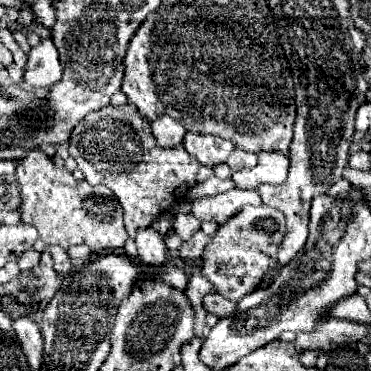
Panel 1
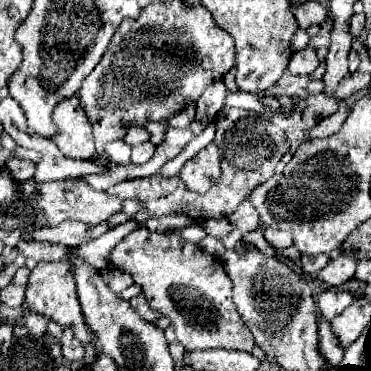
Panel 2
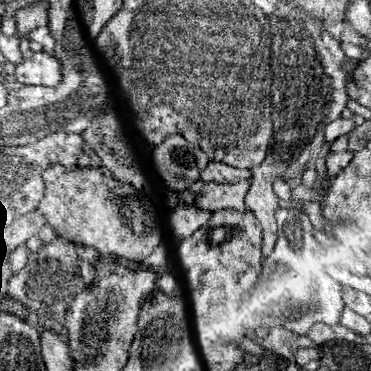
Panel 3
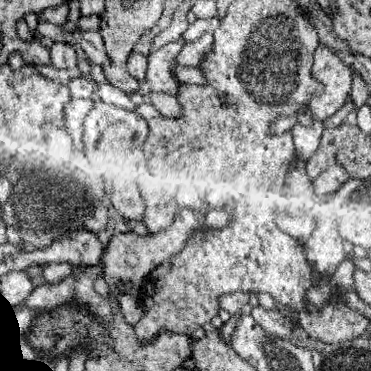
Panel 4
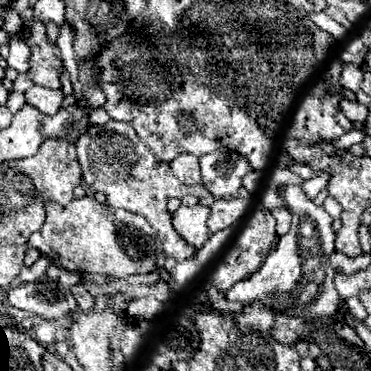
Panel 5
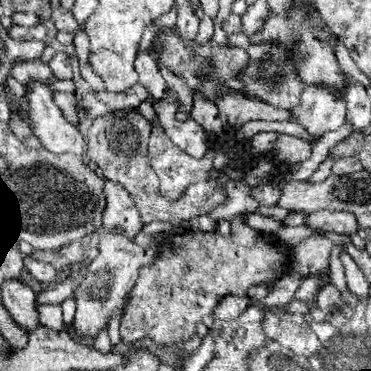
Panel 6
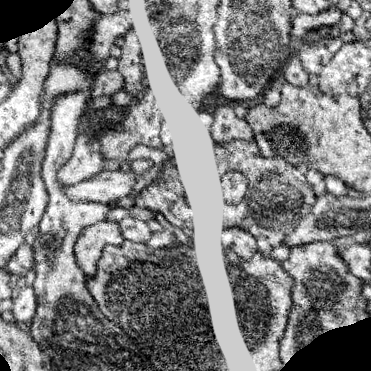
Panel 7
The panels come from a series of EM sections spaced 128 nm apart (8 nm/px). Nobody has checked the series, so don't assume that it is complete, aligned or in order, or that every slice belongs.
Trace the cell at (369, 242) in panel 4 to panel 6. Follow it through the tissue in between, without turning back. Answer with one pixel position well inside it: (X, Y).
(328, 222)

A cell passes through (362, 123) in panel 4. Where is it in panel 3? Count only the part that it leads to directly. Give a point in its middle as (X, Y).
(359, 193)

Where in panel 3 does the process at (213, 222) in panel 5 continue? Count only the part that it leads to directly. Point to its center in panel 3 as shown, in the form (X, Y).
(216, 196)

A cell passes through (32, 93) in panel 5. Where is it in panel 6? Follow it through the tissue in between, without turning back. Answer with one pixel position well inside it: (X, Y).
(60, 64)

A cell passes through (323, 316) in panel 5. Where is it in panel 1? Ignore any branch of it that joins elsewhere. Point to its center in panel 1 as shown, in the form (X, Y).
(343, 232)

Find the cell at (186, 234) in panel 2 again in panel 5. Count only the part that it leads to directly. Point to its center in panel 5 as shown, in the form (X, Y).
(190, 222)

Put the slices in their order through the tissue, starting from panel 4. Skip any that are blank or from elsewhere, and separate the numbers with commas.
4, 6, 2, 7, 1, 3, 5

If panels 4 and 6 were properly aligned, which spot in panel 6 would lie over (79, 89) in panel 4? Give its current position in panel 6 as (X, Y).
(83, 94)

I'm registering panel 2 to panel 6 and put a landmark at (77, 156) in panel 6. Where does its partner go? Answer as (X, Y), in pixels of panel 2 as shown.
(291, 150)

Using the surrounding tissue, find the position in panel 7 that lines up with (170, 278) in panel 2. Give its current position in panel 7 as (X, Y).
(135, 103)

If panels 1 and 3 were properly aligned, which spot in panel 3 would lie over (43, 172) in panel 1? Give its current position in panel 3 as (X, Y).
(61, 160)

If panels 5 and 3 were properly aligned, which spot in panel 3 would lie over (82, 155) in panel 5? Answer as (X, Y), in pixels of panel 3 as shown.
(91, 133)

